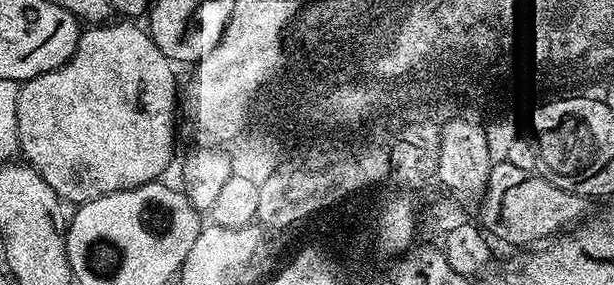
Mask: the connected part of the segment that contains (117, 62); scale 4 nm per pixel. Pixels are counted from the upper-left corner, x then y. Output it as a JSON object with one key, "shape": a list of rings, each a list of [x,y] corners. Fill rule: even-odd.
{"shape":[[[105,21],[99,25],[88,25],[80,32],[80,40],[74,49],[72,57],[58,69],[42,73],[33,79],[23,80],[18,93],[18,105],[16,106],[16,137],[19,150],[24,155],[30,166],[54,189],[61,200],[72,202],[72,205],[89,203],[103,195],[129,191],[135,187],[141,187],[147,183],[157,182],[160,175],[172,163],[172,154],[176,151],[176,71],[172,60],[166,58],[162,49],[152,40],[151,34],[139,22]]]}

